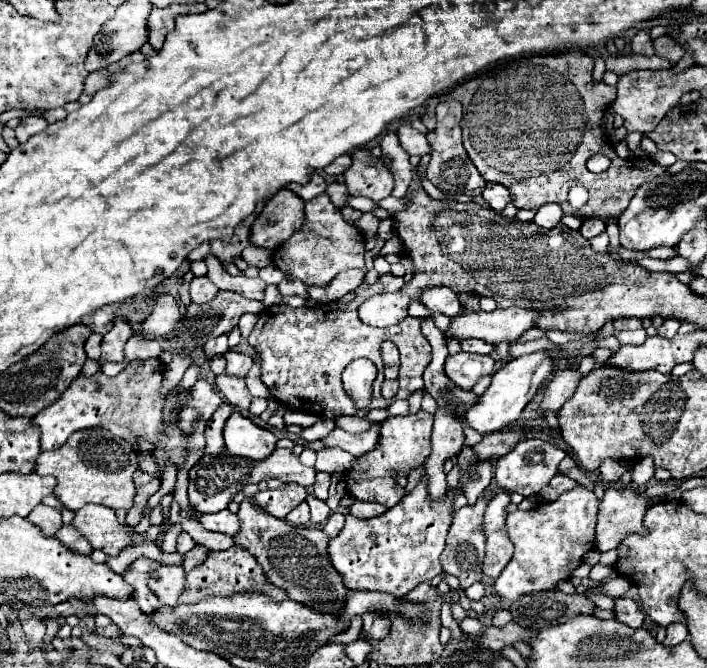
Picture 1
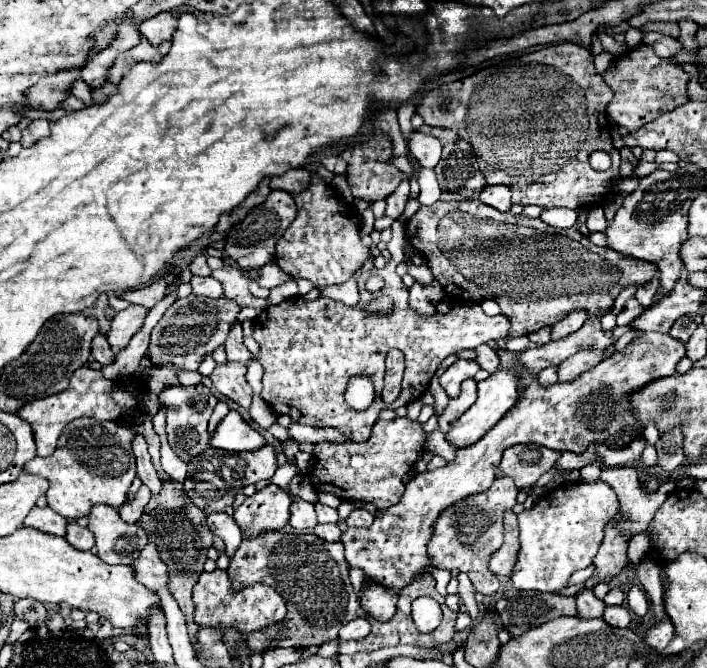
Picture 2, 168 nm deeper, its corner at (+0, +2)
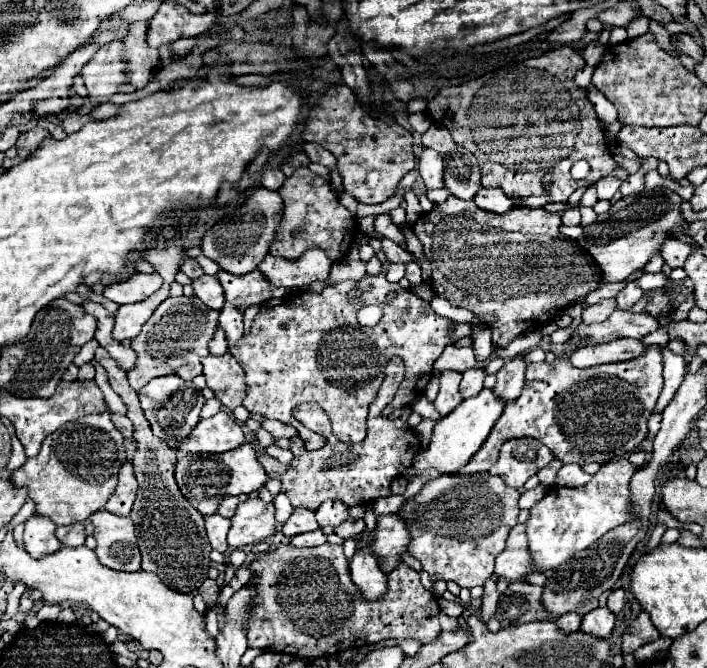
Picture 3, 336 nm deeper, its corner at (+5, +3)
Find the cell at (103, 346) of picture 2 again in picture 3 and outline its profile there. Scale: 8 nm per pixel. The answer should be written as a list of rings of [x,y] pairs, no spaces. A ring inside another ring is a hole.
[[[103,346],[97,348],[95,360],[107,370],[111,388],[123,398],[127,404],[129,420],[133,422],[137,452],[133,458],[135,476],[139,480],[139,494],[131,510],[131,520],[135,524],[135,534],[139,538],[139,550],[143,564],[141,568],[147,572],[155,572],[165,586],[179,592],[193,592],[207,578],[209,570],[209,552],[211,544],[207,542],[207,532],[203,524],[203,516],[183,498],[177,482],[175,482],[175,462],[177,452],[173,452],[163,440],[155,438],[151,426],[139,406],[139,394],[129,386],[127,372],[121,370],[115,360],[107,354]]]

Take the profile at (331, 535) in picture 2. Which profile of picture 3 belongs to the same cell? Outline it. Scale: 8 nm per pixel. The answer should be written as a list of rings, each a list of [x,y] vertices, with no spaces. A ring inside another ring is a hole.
[[[321,528],[311,530],[307,534],[297,534],[297,536],[291,538],[293,546],[319,546],[319,544],[325,544],[325,542],[327,542],[327,536],[323,534]]]

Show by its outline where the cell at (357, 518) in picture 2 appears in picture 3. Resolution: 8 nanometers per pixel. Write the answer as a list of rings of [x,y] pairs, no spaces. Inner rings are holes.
[[[351,518],[343,524],[339,524],[335,528],[335,534],[339,534],[341,538],[357,538],[363,530],[365,530],[365,522],[361,518]]]

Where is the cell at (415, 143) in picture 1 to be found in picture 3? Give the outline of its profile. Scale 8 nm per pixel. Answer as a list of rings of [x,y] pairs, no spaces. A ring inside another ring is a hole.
[[[421,148],[421,154],[417,158],[417,170],[427,186],[427,190],[443,188],[443,158],[435,154],[431,148]]]

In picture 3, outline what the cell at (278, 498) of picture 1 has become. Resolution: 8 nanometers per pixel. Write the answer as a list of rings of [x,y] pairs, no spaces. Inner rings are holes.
[[[249,498],[237,506],[231,518],[227,542],[231,548],[259,544],[267,536],[275,534],[275,526],[275,506],[263,502],[261,498]]]

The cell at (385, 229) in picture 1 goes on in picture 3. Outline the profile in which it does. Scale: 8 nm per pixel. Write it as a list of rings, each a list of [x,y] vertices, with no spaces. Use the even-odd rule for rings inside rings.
[[[381,238],[381,244],[383,244],[383,252],[387,254],[387,260],[391,262],[403,262],[403,264],[409,264],[413,262],[413,254],[405,248],[401,248],[399,244],[387,240],[387,238]]]

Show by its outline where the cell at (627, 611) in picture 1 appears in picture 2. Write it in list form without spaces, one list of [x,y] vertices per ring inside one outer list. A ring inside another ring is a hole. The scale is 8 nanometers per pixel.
[[[618,605],[618,607],[606,607],[602,619],[610,625],[610,627],[628,627],[630,623],[630,613],[624,605]]]

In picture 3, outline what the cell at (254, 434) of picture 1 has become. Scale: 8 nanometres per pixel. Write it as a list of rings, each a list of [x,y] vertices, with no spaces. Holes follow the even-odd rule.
[[[221,410],[219,414],[199,420],[187,440],[179,444],[179,450],[185,452],[229,452],[239,448],[245,442],[245,434],[235,418]]]

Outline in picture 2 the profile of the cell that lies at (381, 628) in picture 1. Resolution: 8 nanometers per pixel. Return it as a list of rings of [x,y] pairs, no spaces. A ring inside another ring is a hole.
[[[364,581],[362,585],[362,595],[360,595],[360,605],[364,611],[368,611],[374,619],[378,621],[388,621],[396,613],[396,601],[398,595],[390,593],[386,587],[382,587],[376,581]]]

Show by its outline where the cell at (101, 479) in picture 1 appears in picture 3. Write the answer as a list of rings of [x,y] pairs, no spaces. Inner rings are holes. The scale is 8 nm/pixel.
[[[109,412],[89,414],[75,422],[67,422],[49,434],[41,452],[13,470],[11,482],[29,488],[29,498],[35,500],[37,514],[49,516],[57,526],[77,524],[85,522],[93,512],[107,504],[115,492],[117,474],[123,462],[127,462],[125,440],[115,428]]]

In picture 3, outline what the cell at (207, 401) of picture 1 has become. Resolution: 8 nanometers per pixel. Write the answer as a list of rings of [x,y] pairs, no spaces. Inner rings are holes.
[[[179,376],[153,378],[153,382],[149,382],[147,386],[143,386],[139,390],[139,398],[143,400],[141,408],[143,408],[145,418],[149,420],[151,428],[153,428],[153,434],[157,438],[161,438],[163,442],[167,442],[167,446],[171,446],[173,450],[197,426],[199,412],[201,412],[201,408],[205,404],[205,398],[203,398],[201,390],[193,382],[187,382],[187,380],[179,378]]]

